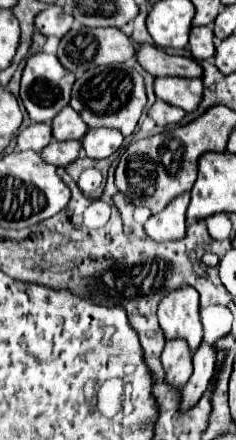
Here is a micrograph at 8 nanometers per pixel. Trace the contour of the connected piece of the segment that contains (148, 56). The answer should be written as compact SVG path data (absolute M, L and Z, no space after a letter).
M140 44L138 50L138 62L152 74L152 76L180 76L180 78L202 78L204 70L200 64L186 56L166 54L164 50Z

